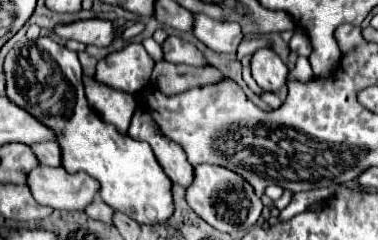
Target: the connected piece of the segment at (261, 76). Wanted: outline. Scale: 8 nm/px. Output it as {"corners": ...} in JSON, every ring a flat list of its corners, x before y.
{"corners":[[261,48,251,56,251,72,263,90,277,92,281,86,285,86,289,70,273,50]]}

